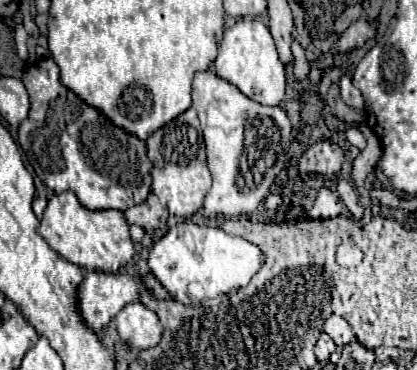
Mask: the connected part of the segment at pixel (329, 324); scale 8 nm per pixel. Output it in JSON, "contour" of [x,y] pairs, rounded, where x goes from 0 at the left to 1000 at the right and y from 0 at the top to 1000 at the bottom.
{"contour":[[[791,851],[791,857],[777,868],[772,895],[787,900],[811,938],[820,938],[820,932],[830,932],[830,927],[839,927],[839,922],[849,916],[849,900],[844,900],[839,878],[830,873],[830,862],[820,862],[820,857],[811,857],[811,851]]]}

